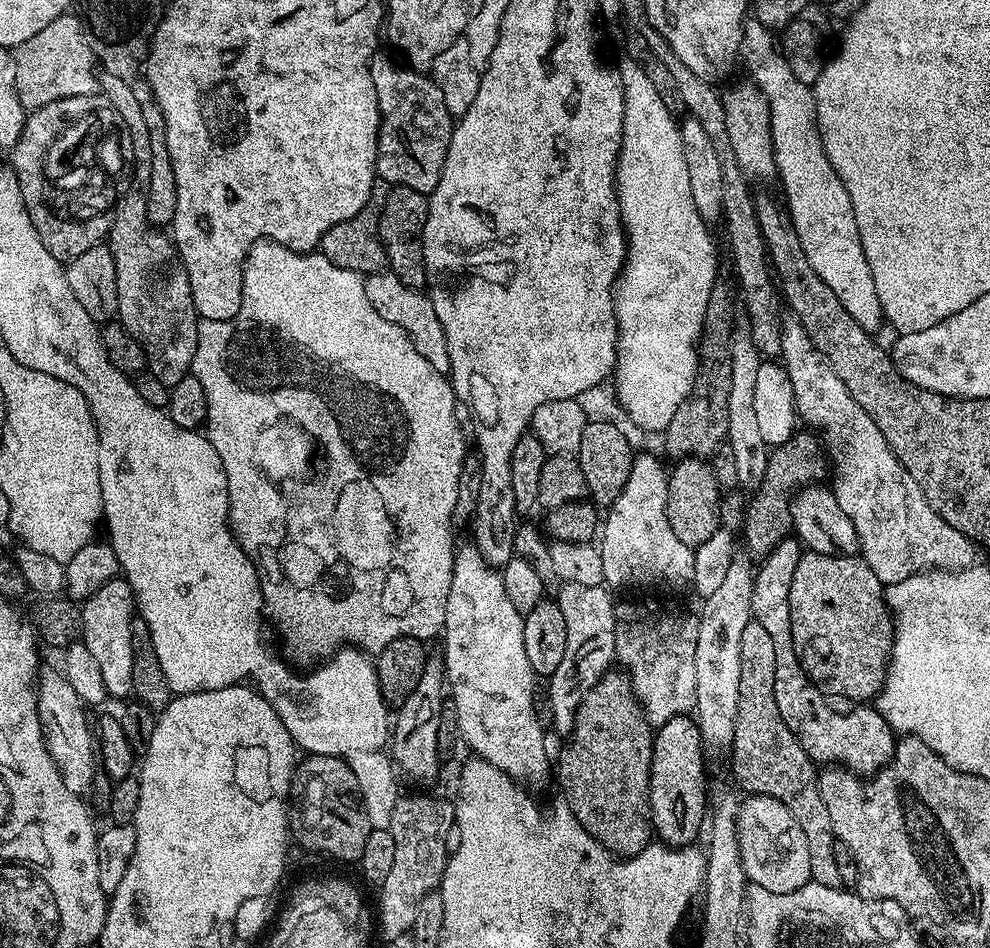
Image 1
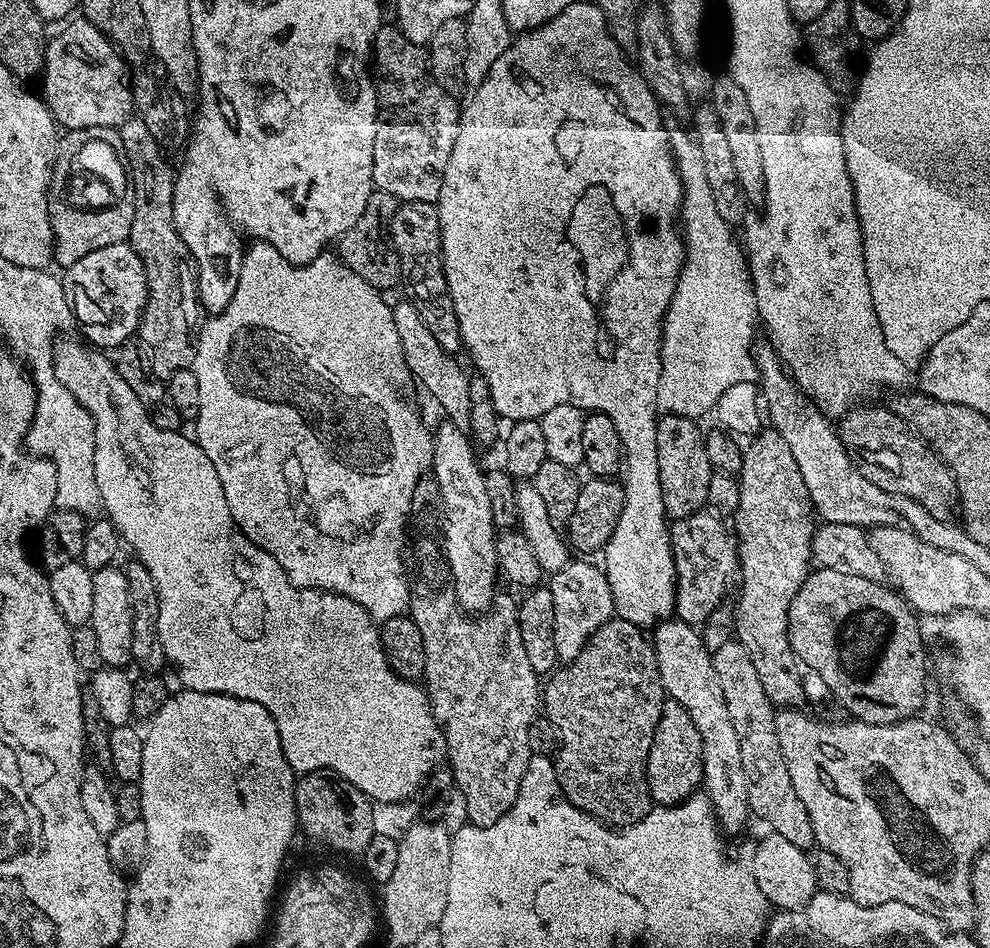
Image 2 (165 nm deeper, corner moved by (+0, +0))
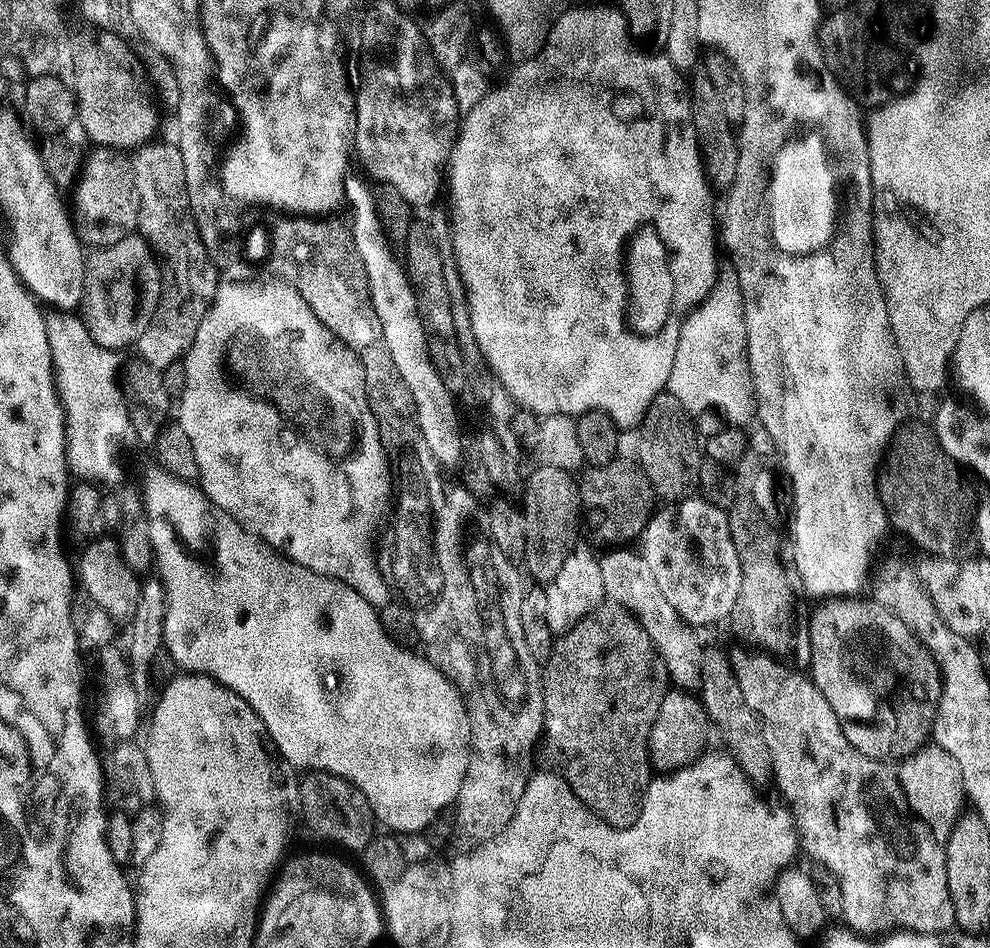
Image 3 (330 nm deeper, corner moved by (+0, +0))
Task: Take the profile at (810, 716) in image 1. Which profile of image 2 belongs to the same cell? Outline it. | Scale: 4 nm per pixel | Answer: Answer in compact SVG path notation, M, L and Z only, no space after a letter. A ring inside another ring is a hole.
M771 426L761 427L747 442L749 444L744 448L744 465L738 477L740 497L734 517L738 584L740 580L740 597L736 600L736 608L734 607L734 636L750 653L768 701L780 710L796 710L803 705L800 703L804 700L804 680L800 677L801 665L790 646L788 611L794 594L798 594L802 582L813 567L812 534L818 524L814 519L814 509L802 473L798 470L797 462L794 462L789 445L778 430Z

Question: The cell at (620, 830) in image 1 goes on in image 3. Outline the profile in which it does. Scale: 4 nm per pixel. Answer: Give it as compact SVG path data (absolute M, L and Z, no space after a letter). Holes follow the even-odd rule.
M605 602L599 604L594 611L586 614L568 632L563 633L553 643L552 653L549 654L544 668L544 732L554 743L560 747L560 752L564 755L564 760L568 763L566 779L568 785L574 790L574 794L580 801L595 814L600 817L603 823L610 825L611 828L628 828L634 822L638 822L640 817L640 804L644 800L644 792L648 784L654 778L652 759L648 753L648 743L650 742L650 730L654 726L654 718L658 718L658 706L662 706L662 698L670 690L668 671L664 668L660 656L656 652L656 647L650 642L646 630L639 624L631 612L627 612L620 604Z

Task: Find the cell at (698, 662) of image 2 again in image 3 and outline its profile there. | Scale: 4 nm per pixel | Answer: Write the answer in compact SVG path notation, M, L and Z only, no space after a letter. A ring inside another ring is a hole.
M616 546L605 552L608 553L599 557L605 597L611 603L620 604L627 612L631 612L646 630L650 642L656 647L656 652L664 663L665 670L668 671L669 681L677 689L699 689L702 647L700 648L699 638L692 633L695 632L693 625L686 623L678 614L678 610L674 610L670 602L666 602L657 580L650 574L650 566L646 566L639 551Z

